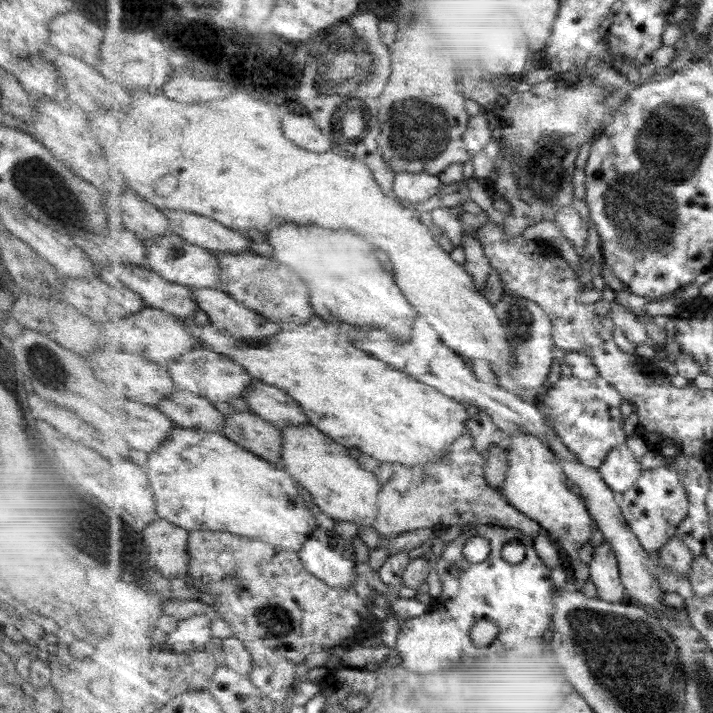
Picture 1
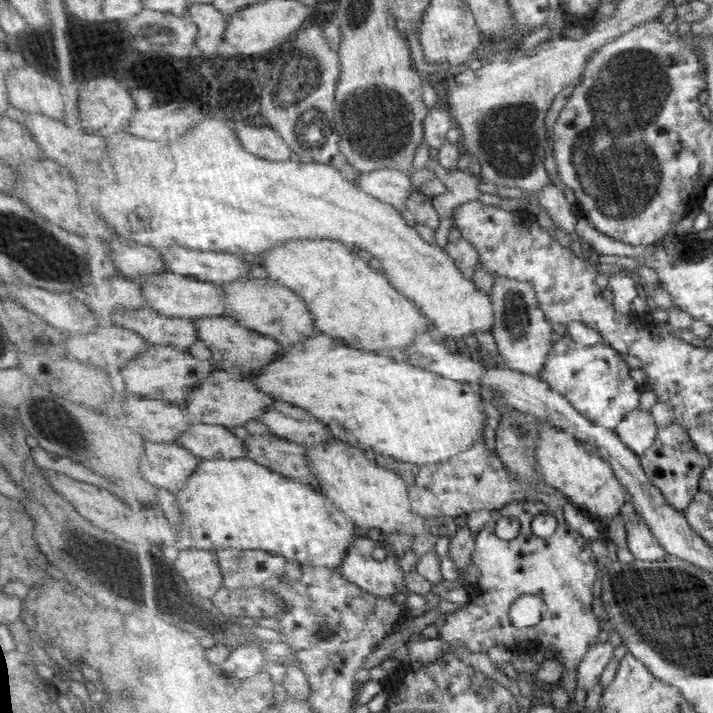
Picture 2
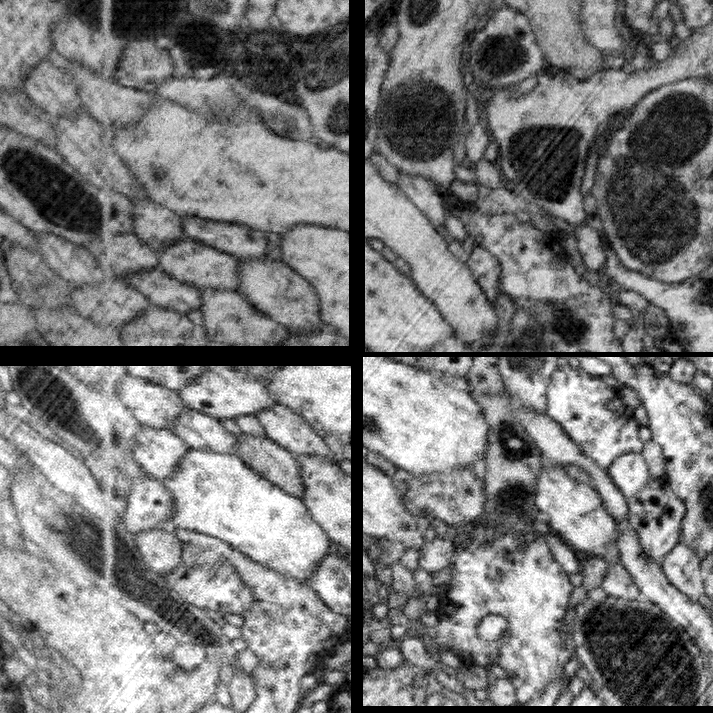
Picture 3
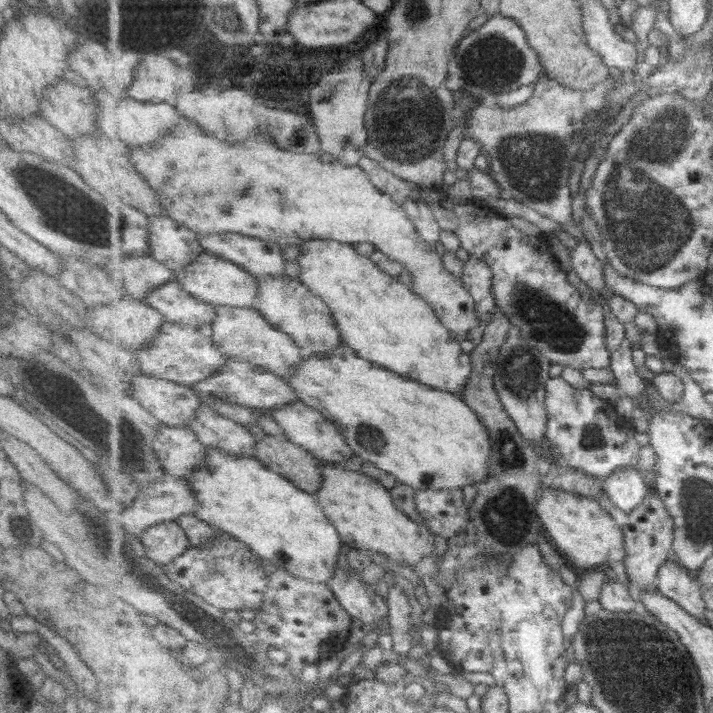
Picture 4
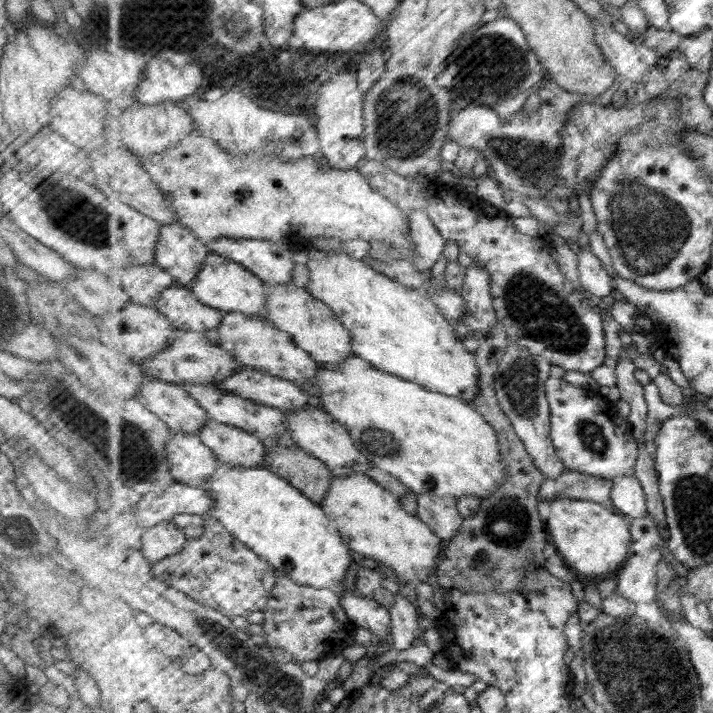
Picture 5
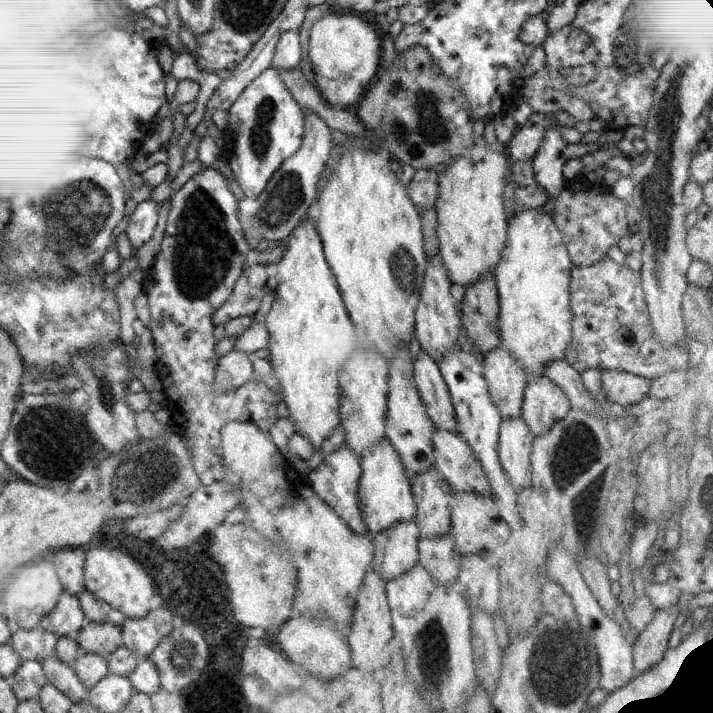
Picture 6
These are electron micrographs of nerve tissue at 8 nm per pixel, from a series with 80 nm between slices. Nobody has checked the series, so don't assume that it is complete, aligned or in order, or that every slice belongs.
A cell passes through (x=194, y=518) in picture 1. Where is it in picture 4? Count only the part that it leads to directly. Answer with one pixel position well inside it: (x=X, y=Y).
(x=283, y=524)

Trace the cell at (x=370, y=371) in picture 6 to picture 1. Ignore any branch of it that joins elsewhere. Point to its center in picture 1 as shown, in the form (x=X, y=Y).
(x=273, y=289)

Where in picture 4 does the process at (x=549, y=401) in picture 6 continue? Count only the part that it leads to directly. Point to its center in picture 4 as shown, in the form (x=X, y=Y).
(x=181, y=452)

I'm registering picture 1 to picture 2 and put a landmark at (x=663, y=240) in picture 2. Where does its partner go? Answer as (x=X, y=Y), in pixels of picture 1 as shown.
(x=678, y=290)

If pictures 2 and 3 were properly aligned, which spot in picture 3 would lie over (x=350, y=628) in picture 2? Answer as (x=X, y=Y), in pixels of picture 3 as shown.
(x=301, y=633)

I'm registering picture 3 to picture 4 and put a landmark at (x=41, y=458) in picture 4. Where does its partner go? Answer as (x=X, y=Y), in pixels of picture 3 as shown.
(x=35, y=467)

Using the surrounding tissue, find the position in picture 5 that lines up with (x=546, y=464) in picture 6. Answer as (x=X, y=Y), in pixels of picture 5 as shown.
(x=152, y=430)

